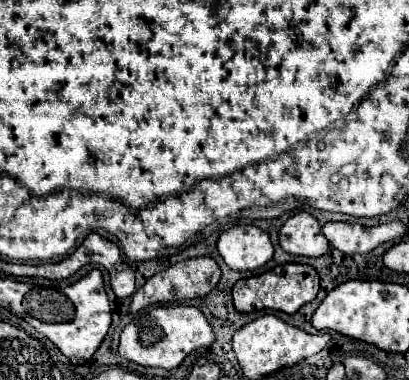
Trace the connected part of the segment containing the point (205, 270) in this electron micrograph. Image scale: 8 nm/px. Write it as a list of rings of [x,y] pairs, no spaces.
[[[195,257],[195,259],[187,259],[181,261],[177,265],[171,265],[169,269],[155,273],[135,295],[131,301],[131,311],[141,311],[147,305],[153,303],[167,303],[167,301],[177,301],[177,299],[197,299],[197,297],[205,297],[219,281],[221,277],[221,269],[219,265],[211,259],[211,257]]]

